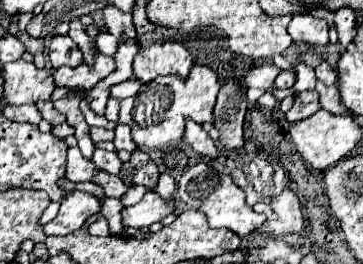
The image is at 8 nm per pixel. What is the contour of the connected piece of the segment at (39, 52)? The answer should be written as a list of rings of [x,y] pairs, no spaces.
[[[21,33],[19,39],[25,43],[27,51],[33,55],[33,63],[37,69],[43,69],[45,67],[45,43],[41,39],[33,39],[31,35],[27,33]]]

